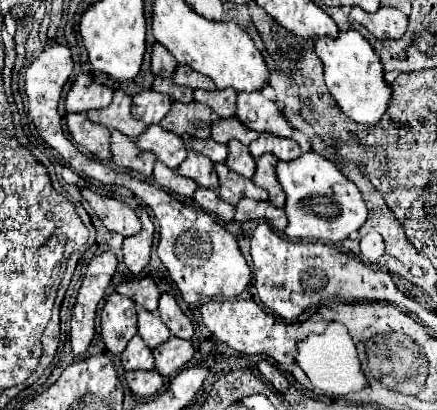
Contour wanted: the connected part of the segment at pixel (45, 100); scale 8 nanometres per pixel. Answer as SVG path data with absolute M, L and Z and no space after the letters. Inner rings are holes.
M54 45L46 51L40 53L40 57L26 69L26 95L28 95L28 101L30 101L30 115L34 119L34 125L38 129L38 133L42 135L42 139L46 141L46 145L54 147L70 165L76 165L80 167L80 173L90 173L92 177L92 171L96 169L96 163L88 163L86 157L78 157L78 147L68 141L68 137L64 135L64 129L62 129L62 117L58 113L58 101L62 97L62 89L66 85L66 81L70 79L72 75L72 69L74 69L74 61L72 61L72 53L68 47L64 45Z

